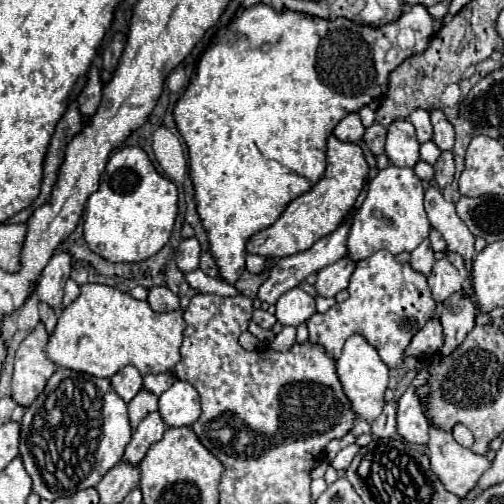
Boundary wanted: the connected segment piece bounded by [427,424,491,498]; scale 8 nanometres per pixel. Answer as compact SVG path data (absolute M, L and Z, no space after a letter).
M435 424L429 426L427 446L433 472L437 472L445 488L459 498L465 498L477 486L481 474L491 466L485 456L475 454L471 448L463 448L453 440L451 432Z

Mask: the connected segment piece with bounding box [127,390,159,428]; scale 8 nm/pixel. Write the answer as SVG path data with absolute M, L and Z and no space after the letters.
M143 390L143 392L139 392L139 394L127 404L129 420L131 420L133 428L139 424L139 420L141 420L143 416L147 416L147 414L153 412L153 410L157 410L157 400L159 400L159 398L157 398L153 392Z

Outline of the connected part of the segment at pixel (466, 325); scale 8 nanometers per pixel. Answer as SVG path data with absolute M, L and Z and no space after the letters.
M463 290L439 304L439 320L445 334L441 356L447 358L451 352L457 350L457 346L475 326L475 308Z

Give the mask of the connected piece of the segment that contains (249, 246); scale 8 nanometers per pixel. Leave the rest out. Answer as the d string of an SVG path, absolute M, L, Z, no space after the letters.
M331 134L327 138L327 170L323 178L309 192L295 198L273 226L253 235L246 244L247 253L259 254L265 258L285 258L311 248L319 238L333 232L341 224L345 214L353 208L357 196L363 190L367 172L369 166L363 148L355 142L341 142L337 136Z

